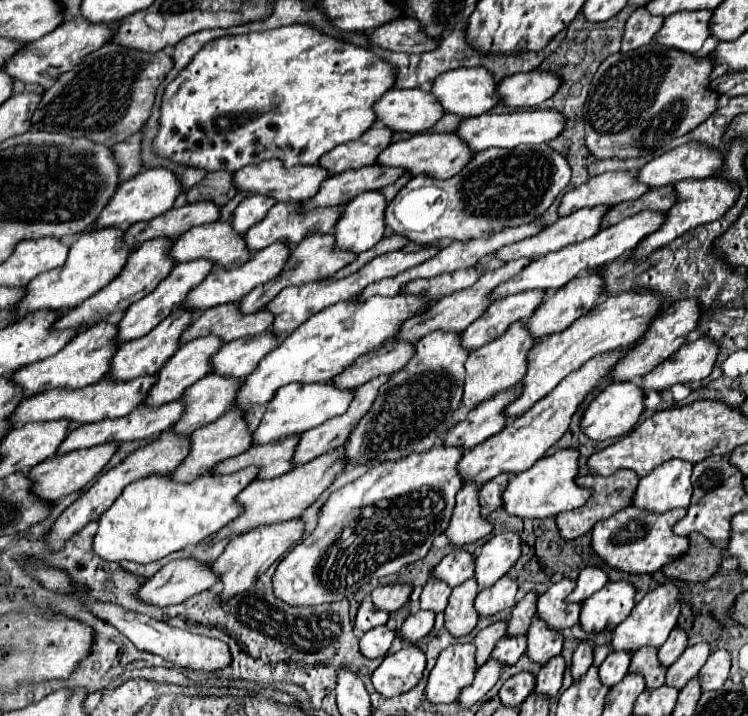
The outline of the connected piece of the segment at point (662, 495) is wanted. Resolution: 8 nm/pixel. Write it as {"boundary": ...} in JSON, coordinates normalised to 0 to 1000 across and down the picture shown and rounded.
{"boundary":[[[896,642],[861,665],[848,690],[848,707],[893,715],[898,709],[920,709],[925,693],[922,676],[925,648],[917,642]]]}

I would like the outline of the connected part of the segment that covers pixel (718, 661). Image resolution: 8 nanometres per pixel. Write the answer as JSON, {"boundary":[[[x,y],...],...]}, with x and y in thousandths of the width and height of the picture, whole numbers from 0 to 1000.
{"boundary":[[[973,908],[952,911],[947,925],[939,930],[933,941],[939,964],[960,964],[976,941],[976,930],[979,930],[979,916]]]}

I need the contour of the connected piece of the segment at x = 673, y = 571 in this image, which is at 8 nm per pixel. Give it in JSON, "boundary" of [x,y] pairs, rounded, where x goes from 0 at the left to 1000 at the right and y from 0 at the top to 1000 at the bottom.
{"boundary":[[[922,746],[922,765],[912,777],[914,779],[890,788],[885,799],[893,807],[944,813],[963,796],[968,768],[957,765],[952,757],[944,757],[939,746]]]}

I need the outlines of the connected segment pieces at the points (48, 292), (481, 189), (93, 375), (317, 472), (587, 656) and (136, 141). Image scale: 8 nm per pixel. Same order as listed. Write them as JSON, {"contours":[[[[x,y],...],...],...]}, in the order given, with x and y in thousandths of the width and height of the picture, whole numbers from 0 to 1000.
{"contours":[[[[131,318],[131,321],[110,324],[107,332],[94,344],[88,369],[48,385],[35,399],[37,408],[29,416],[29,422],[19,427],[19,433],[24,433],[27,441],[45,433],[56,433],[56,430],[94,433],[107,422],[112,422],[115,416],[120,416],[123,411],[128,411],[131,405],[136,405],[136,399],[147,397],[163,380],[168,360],[176,355],[174,344],[163,338],[163,327],[166,327],[163,318]]],[[[733,201],[719,204],[690,204],[684,209],[671,207],[652,207],[647,212],[639,212],[634,223],[607,249],[586,251],[586,249],[570,249],[570,243],[551,249],[532,274],[519,285],[516,291],[516,316],[519,324],[537,327],[548,332],[556,341],[583,341],[594,332],[602,335],[628,335],[628,332],[647,332],[655,327],[663,327],[679,316],[695,316],[703,310],[711,310],[722,304],[735,285],[743,279],[743,274],[759,260],[765,246],[759,223],[738,209]]],[[[131,450],[131,455],[120,455],[120,461],[112,461],[104,466],[94,480],[88,480],[78,494],[59,500],[53,506],[37,508],[29,517],[19,522],[19,534],[29,539],[40,553],[53,550],[67,542],[110,542],[118,536],[134,532],[147,517],[147,500],[155,494],[160,478],[155,472],[158,455],[144,450]]],[[[452,626],[452,628],[444,628],[439,634],[420,640],[417,645],[396,651],[390,659],[385,659],[380,665],[361,668],[361,670],[345,670],[342,668],[318,690],[318,701],[324,701],[326,715],[313,729],[307,729],[302,737],[297,737],[291,746],[286,746],[281,754],[297,754],[297,751],[318,749],[318,746],[326,746],[342,735],[356,735],[361,729],[366,732],[366,729],[377,729],[377,726],[401,721],[463,656],[463,648],[465,648],[463,634],[457,631],[457,626]]],[[[778,897],[767,916],[765,916],[765,944],[767,950],[773,950],[778,941],[783,941],[783,936],[791,930],[791,911],[794,911],[794,902],[789,897]]],[[[176,187],[171,190],[168,196],[158,198],[152,204],[152,215],[155,215],[155,223],[158,229],[163,232],[163,240],[160,240],[160,251],[168,251],[168,249],[176,249],[182,246],[193,232],[190,232],[190,187]]]]}

